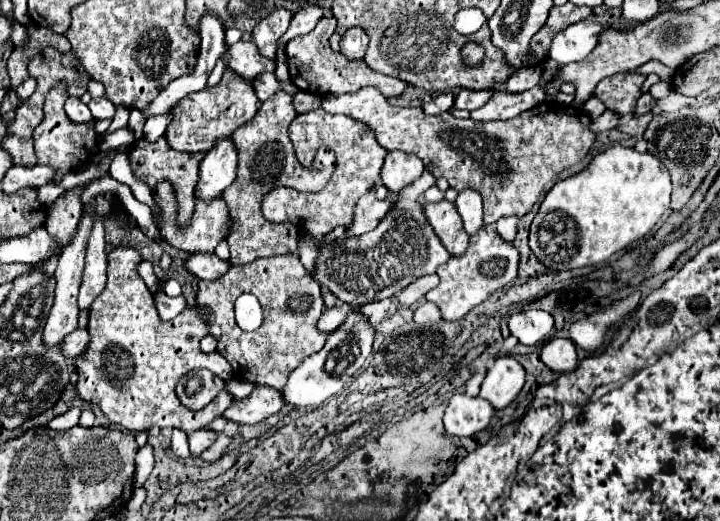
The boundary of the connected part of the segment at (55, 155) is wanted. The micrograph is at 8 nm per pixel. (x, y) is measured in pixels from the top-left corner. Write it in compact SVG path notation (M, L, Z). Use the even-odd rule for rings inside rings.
M59 81L59 85L55 85L47 93L45 107L43 107L45 117L33 131L37 159L39 159L41 165L51 165L51 167L59 169L57 181L65 173L85 169L87 165L91 165L91 157L95 157L95 153L99 153L99 135L93 131L93 127L89 127L89 125L71 125L69 117L65 117L64 104L68 97L66 84Z

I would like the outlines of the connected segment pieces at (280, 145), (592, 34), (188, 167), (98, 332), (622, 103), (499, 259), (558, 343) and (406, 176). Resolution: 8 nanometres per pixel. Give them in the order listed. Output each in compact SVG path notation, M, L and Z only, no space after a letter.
M277 91L271 99L267 99L267 101L263 101L261 103L261 107L257 109L257 115L247 123L247 125L241 125L231 137L233 137L233 141L235 141L235 145L237 145L237 151L239 151L239 167L237 167L237 179L231 183L231 187L229 189L225 189L223 191L223 197L225 197L225 201L227 201L227 205L229 205L229 209L231 209L231 219L233 219L233 227L235 229L231 229L231 233L229 233L229 237L227 237L227 243L229 243L229 249L231 249L231 265L243 265L243 263L251 263L251 261L255 261L255 259L259 259L259 257L275 257L275 255L285 255L285 253L295 253L297 251L297 243L298 236L300 234L299 227L293 225L292 223L269 223L265 217L263 217L263 213L261 213L261 201L263 201L263 195L267 195L269 191L273 191L275 187L295 187L295 189L299 189L299 191L319 191L319 189L323 189L325 185L327 185L327 181L329 181L329 177L331 177L331 173L334 171L335 167L335 155L331 153L331 149L322 149L326 147L321 147L319 151L319 157L315 159L315 163L313 163L313 167L303 167L299 161L297 161L297 157L295 157L295 151L293 151L293 145L291 145L291 139L289 139L289 133L287 133L287 129L289 129L289 125L291 125L291 121L293 121L293 117L297 117L297 113L295 113L295 109L293 109L293 103L291 103L291 95L287 95L285 91Z
M583 19L565 31L561 31L551 43L551 59L557 63L573 63L583 61L599 43L599 35L605 29L599 21Z
M161 137L157 143L147 143L145 139L141 139L139 143L135 143L129 149L129 161L131 167L135 171L135 175L139 179L143 179L151 189L155 187L155 181L159 181L161 177L171 177L171 181L175 181L175 193L179 193L179 221L183 221L183 225L187 225L187 221L191 221L191 209L193 209L193 191L197 185L197 175L199 175L199 157L201 155L189 155L189 153L179 153L173 151L165 137Z
M125 245L115 247L107 255L107 285L89 309L87 331L91 337L91 345L89 345L87 353L83 353L81 357L75 359L75 369L79 375L77 393L81 395L81 399L85 399L93 405L99 405L99 409L109 417L111 423L115 423L131 433L147 431L153 425L179 427L185 433L191 433L191 431L207 427L215 417L219 417L223 413L223 409L227 409L233 403L233 395L229 395L229 391L224 389L219 393L219 397L215 397L215 401L211 401L211 405L203 407L201 411L191 411L191 409L183 407L181 401L177 399L175 387L179 377L183 377L183 373L199 369L199 367L207 367L209 371L215 371L215 375L219 375L223 379L229 379L233 375L233 371L229 369L227 359L221 357L219 353L209 353L209 355L201 353L199 341L207 335L207 323L201 319L201 309L189 307L171 321L161 321L157 317L153 295L149 293L149 289L145 287L143 279L137 273L137 265L141 261L143 261L141 253L137 249L125 247Z
M641 73L607 77L599 81L599 85L593 89L593 97L601 99L607 109L625 117L635 111L635 103L641 97L643 81L645 81L645 75Z
M479 229L469 239L469 247L463 255L451 257L445 265L437 269L441 283L435 289L431 289L425 295L425 299L439 307L441 317L445 321L459 321L475 305L483 303L495 289L511 283L517 277L517 265L519 265L519 251L513 247L513 243L503 241L495 229Z
M551 339L541 351L541 359L551 371L571 371L577 365L575 345L571 339Z
M389 151L381 169L383 185L391 193L399 193L399 189L411 185L411 181L419 179L425 171L423 161L417 155L401 153L401 151Z

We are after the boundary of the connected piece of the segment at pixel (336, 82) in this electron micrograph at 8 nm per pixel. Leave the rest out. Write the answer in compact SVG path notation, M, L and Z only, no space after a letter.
M323 17L319 25L303 35L295 37L287 43L287 57L289 57L289 69L291 69L291 81L297 85L301 91L309 91L313 95L343 95L343 93L357 93L361 87L375 87L383 93L383 97L399 97L405 93L409 83L371 71L367 63L361 61L349 61L341 53L335 53L329 47L329 37L335 31L335 17Z

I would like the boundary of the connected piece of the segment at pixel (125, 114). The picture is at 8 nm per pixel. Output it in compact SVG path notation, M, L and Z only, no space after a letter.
M117 107L117 113L109 125L109 133L111 131L117 131L121 127L127 127L127 121L129 121L129 109L127 107Z

